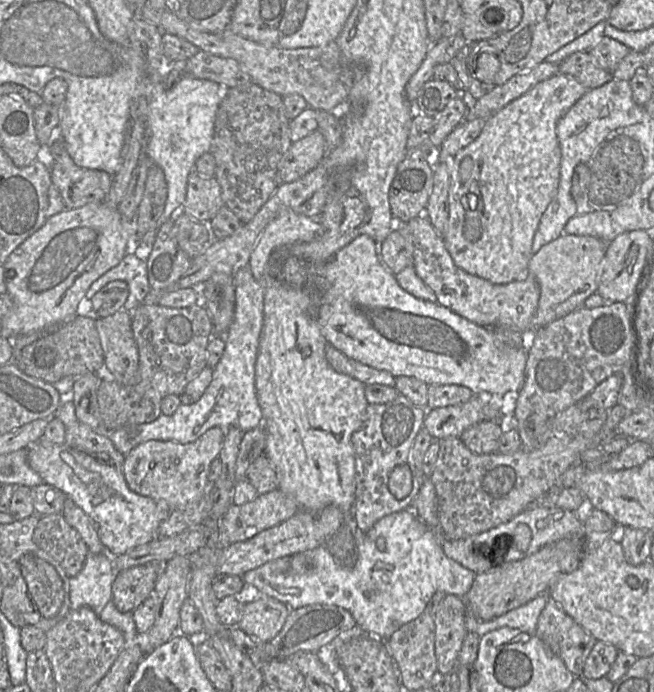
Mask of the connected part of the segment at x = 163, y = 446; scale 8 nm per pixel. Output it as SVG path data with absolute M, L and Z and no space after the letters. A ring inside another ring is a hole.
M213 427L194 442L187 444L172 440L149 440L139 444L126 454L122 467L129 488L171 510L198 502L210 484L210 466L222 450L226 432L221 427Z

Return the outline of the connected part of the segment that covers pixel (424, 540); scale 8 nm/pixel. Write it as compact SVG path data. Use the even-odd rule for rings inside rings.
M406 509L381 518L367 532L360 531L355 523L353 564L340 564L325 546L319 546L303 552L309 564L304 573L290 572L291 557L286 556L249 570L242 578L245 583L257 587L263 595L275 598L291 610L312 604L333 604L344 608L353 615L364 634L387 640L401 626L418 618L436 592L465 598L470 590L476 574L445 555L441 538L441 532L427 526L412 509Z

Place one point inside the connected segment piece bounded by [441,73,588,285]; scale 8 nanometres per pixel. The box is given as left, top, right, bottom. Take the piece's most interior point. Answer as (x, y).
(500, 184)

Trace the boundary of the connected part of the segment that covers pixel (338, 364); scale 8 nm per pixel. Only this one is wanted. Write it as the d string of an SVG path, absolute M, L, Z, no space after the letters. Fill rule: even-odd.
M332 345L326 347L325 356L328 363L335 371L351 376L365 385L381 384L390 387L395 386L396 378L389 372L372 368L348 358Z

